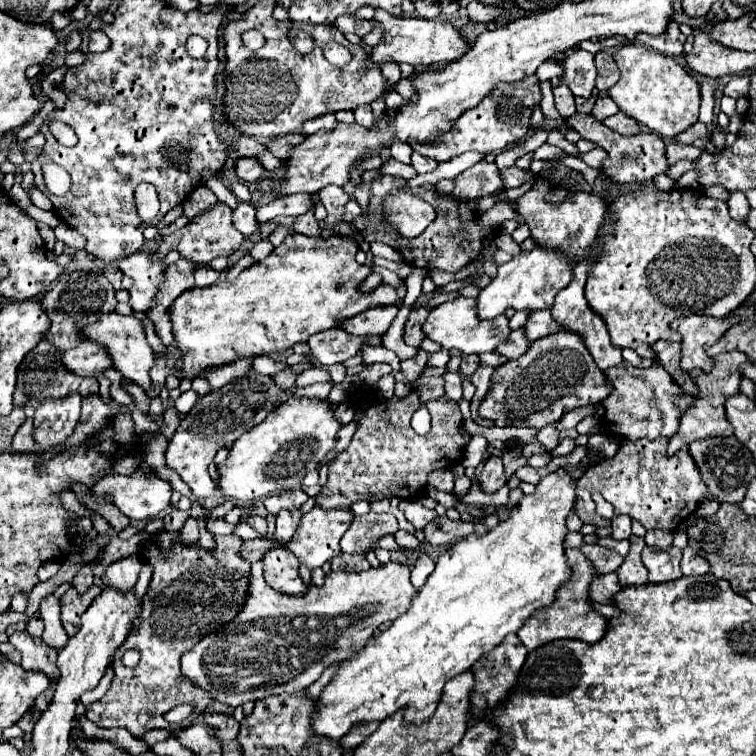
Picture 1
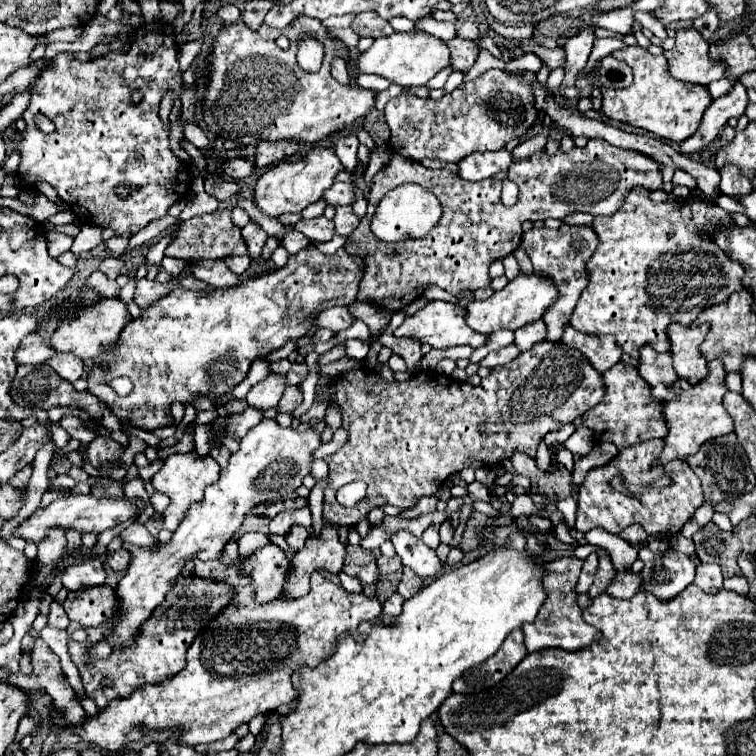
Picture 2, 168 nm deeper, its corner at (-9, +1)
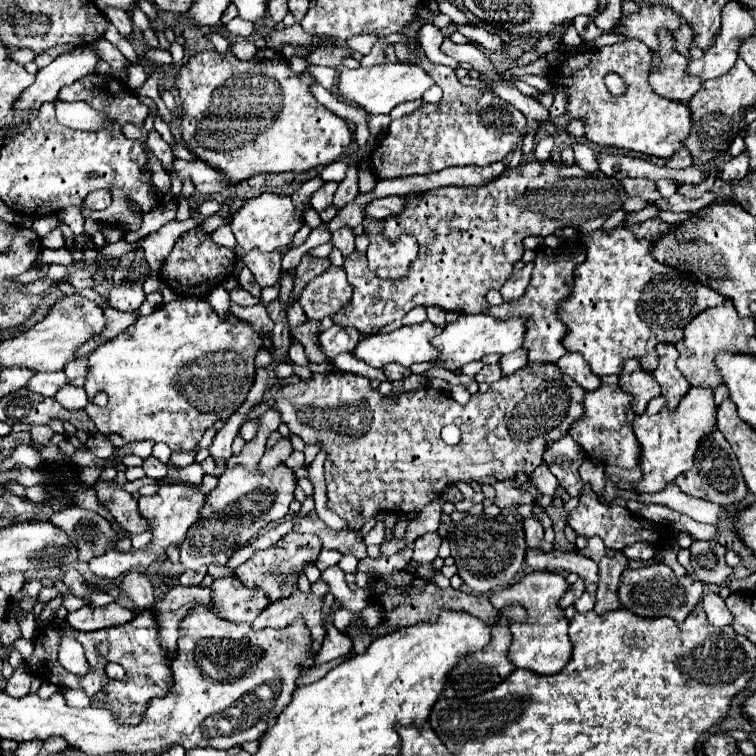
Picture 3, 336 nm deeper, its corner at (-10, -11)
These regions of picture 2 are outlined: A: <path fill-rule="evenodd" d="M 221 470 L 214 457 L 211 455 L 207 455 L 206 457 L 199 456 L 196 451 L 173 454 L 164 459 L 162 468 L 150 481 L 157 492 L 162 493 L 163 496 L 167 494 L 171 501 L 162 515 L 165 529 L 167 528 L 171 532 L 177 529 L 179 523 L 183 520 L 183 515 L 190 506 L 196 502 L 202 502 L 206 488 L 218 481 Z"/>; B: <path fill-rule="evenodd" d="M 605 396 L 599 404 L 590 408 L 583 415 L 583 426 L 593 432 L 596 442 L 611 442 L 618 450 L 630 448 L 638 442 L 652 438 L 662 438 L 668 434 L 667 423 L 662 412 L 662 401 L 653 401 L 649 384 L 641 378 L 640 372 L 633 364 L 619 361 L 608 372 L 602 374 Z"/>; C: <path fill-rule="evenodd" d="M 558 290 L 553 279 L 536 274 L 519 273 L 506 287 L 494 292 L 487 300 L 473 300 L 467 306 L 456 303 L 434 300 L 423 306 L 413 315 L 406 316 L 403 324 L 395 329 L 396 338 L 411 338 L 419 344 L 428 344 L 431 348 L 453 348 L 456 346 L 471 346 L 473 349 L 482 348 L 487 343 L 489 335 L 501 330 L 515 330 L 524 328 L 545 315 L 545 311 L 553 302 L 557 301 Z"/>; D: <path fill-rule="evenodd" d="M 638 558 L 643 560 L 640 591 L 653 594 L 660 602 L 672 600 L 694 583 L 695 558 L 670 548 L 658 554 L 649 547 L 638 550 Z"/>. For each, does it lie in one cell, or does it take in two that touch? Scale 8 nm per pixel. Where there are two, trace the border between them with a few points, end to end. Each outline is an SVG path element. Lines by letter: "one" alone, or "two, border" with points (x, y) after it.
A: one
B: one
C: two, border (464, 307), (465, 322), (480, 334), (488, 335)
D: one

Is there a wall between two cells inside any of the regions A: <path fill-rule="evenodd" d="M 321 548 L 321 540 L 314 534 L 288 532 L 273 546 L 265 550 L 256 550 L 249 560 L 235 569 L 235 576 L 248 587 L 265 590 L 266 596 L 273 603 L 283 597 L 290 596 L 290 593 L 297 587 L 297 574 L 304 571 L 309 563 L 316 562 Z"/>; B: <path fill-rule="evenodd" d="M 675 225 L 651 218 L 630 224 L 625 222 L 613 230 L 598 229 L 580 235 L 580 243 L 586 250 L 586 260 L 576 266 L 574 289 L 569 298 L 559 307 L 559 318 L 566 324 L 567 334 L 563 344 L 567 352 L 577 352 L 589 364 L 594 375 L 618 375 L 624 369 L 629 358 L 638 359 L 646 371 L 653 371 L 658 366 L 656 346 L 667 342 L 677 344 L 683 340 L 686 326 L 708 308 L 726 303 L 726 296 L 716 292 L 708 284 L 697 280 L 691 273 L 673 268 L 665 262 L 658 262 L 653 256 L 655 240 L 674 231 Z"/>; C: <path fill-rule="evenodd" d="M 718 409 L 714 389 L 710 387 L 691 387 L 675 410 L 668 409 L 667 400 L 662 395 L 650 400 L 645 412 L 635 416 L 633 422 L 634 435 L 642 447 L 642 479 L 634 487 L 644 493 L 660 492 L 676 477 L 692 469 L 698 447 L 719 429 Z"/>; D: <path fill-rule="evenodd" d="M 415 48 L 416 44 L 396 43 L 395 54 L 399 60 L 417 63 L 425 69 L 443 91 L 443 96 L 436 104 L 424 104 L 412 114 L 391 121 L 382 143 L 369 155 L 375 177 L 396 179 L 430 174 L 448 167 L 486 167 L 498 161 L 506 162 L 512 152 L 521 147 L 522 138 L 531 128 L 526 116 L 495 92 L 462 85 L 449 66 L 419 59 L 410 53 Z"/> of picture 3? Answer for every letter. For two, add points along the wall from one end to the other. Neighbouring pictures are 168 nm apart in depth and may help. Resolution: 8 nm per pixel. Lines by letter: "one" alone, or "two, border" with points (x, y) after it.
A: one
B: one
C: one
D: one

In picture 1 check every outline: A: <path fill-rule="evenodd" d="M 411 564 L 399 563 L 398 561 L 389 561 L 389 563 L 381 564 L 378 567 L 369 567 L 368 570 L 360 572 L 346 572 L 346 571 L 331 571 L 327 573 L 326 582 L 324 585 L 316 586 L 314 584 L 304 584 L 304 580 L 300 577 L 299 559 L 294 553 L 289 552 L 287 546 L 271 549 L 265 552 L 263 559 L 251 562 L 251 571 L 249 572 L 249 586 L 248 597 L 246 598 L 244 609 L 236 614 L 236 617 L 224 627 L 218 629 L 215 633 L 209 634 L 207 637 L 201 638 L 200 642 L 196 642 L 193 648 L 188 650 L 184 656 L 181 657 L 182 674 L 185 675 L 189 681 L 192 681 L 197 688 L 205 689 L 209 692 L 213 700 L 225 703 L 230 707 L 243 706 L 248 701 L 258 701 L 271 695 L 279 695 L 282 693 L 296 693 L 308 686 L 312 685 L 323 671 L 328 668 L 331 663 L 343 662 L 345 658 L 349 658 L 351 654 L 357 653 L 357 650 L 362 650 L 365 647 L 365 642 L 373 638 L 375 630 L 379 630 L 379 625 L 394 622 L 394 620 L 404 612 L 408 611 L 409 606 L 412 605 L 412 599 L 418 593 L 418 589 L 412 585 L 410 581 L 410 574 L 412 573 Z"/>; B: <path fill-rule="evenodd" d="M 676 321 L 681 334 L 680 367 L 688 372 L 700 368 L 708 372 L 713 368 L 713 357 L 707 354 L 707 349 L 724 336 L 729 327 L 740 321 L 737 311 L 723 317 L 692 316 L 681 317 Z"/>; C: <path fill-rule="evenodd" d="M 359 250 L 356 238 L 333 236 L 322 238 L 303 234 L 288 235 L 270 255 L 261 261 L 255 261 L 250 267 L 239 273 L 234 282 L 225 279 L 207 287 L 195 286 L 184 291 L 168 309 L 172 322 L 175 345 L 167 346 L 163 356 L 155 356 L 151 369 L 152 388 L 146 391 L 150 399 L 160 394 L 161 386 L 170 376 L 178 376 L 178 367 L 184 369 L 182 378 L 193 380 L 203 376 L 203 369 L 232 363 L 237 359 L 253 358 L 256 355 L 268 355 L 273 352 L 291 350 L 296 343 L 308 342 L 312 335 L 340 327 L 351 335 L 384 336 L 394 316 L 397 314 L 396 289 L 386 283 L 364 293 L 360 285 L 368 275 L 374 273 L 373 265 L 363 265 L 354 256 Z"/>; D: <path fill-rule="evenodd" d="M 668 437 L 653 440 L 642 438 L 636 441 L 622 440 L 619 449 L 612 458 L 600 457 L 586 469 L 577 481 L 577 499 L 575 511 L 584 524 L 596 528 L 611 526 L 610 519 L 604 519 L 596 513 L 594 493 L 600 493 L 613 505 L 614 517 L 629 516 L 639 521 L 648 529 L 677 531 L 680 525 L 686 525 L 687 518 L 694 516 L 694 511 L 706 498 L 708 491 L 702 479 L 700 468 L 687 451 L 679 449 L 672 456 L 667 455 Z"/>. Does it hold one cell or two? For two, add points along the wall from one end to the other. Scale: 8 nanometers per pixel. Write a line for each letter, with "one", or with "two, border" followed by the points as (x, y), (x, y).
A: two, border (261, 560), (264, 579), (278, 592), (291, 595), (304, 594), (309, 584)
B: one
C: two, border (394, 306), (375, 306), (368, 310), (363, 310), (354, 316), (348, 317), (340, 326)
D: one

